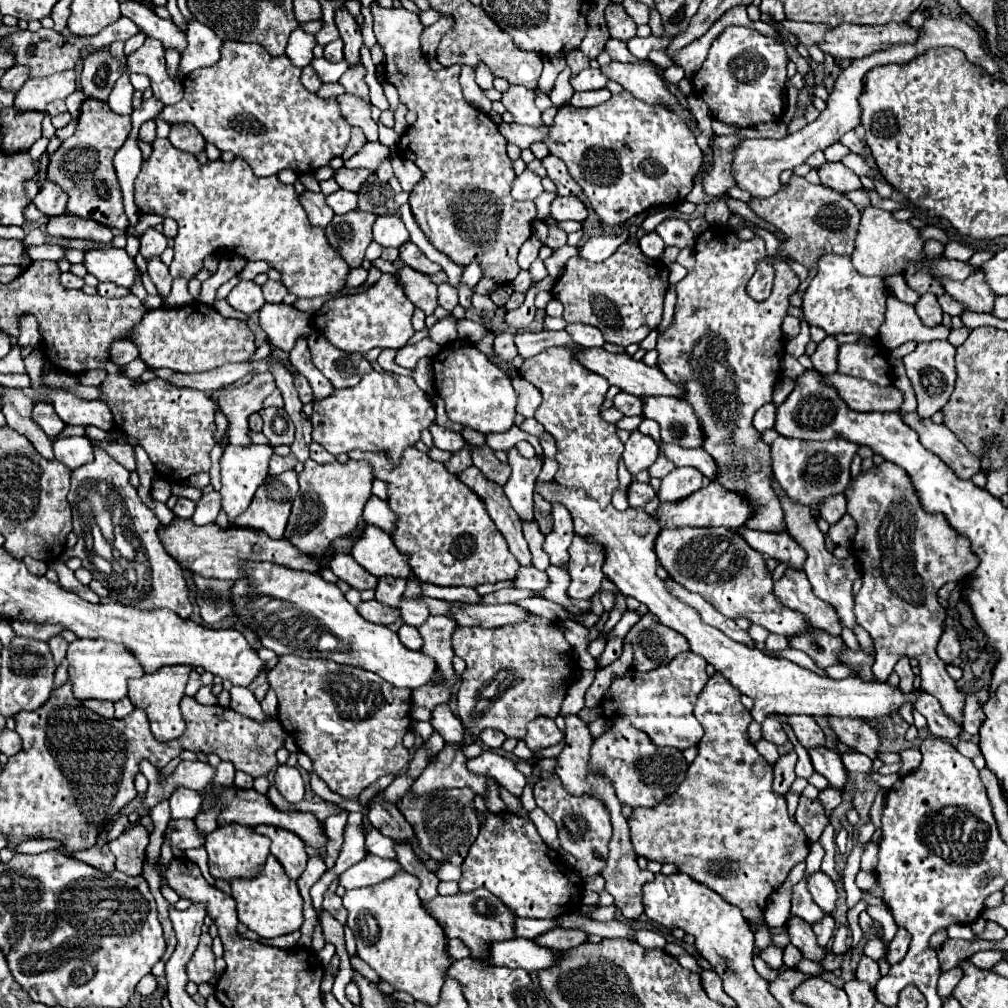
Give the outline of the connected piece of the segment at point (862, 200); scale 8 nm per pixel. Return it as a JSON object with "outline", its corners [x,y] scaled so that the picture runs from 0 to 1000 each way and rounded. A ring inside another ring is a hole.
{"outline":[[[845,189],[838,192],[838,194],[848,202],[852,209],[855,209],[857,206],[864,203],[862,194],[857,189]]]}

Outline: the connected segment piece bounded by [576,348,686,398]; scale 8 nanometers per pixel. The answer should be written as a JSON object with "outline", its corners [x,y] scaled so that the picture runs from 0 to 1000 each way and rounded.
{"outline":[[[579,345],[579,347],[571,349],[571,355],[583,367],[599,373],[607,383],[613,383],[619,389],[629,391],[629,393],[637,393],[637,395],[643,395],[643,393],[669,393],[669,395],[677,395],[681,391],[679,383],[675,383],[671,379],[665,379],[653,363],[645,365],[637,357],[629,357],[623,351],[605,351],[605,349],[597,347],[597,345]]]}

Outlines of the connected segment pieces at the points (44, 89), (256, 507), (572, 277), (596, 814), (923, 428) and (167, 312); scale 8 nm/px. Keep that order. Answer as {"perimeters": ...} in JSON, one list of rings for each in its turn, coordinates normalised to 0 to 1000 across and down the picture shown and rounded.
{"perimeters":[[[[63,69],[46,77],[30,77],[18,91],[14,105],[44,111],[52,99],[65,99],[75,89],[75,71]]],[[[292,466],[266,472],[254,486],[254,494],[248,498],[246,506],[234,514],[234,522],[260,526],[268,534],[280,534],[294,490],[296,476]]],[[[619,240],[603,258],[589,262],[579,256],[565,256],[560,264],[558,274],[552,278],[548,286],[548,294],[554,296],[560,302],[558,315],[562,319],[575,319],[585,321],[597,327],[599,337],[605,341],[633,341],[637,339],[647,327],[653,327],[657,319],[657,308],[659,308],[659,292],[663,288],[663,264],[653,256],[641,256],[631,240]]],[[[548,766],[548,772],[536,772],[530,780],[530,794],[532,798],[552,815],[554,827],[556,827],[556,837],[560,843],[563,843],[571,853],[571,865],[577,871],[585,871],[589,867],[595,867],[599,861],[599,851],[603,849],[603,835],[607,829],[607,817],[605,817],[605,806],[603,802],[589,790],[577,788],[577,790],[567,790],[560,784],[556,772],[552,766]]],[[[891,407],[891,411],[895,413],[895,417],[907,425],[913,433],[913,438],[927,448],[931,454],[935,454],[950,474],[958,476],[964,474],[968,468],[972,468],[972,454],[962,450],[958,446],[958,442],[948,435],[948,431],[944,431],[944,427],[940,427],[937,421],[927,421],[923,415],[917,417],[913,415],[909,409],[903,411],[895,411]]],[[[188,300],[177,306],[153,306],[125,331],[139,347],[139,355],[149,365],[169,365],[175,369],[196,371],[222,363],[224,359],[244,359],[252,349],[252,331],[244,319],[222,315],[210,304]]]]}

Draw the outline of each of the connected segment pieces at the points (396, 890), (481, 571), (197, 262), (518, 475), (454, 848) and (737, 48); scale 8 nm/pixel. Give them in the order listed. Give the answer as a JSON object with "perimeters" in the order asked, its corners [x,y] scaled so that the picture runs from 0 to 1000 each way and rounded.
{"perimeters":[[[[395,863],[387,873],[367,881],[343,883],[339,893],[345,903],[345,919],[353,929],[355,948],[393,982],[405,984],[413,992],[431,998],[437,992],[440,962],[448,956],[448,950],[440,944],[440,927],[435,915],[419,901],[413,887],[415,881],[417,873],[413,869]]],[[[403,444],[395,462],[381,448],[349,446],[345,452],[369,458],[371,472],[385,480],[385,502],[393,512],[393,524],[387,532],[393,544],[407,552],[411,571],[433,581],[464,583],[508,575],[514,556],[504,546],[500,532],[488,522],[476,494],[458,482],[440,460],[427,456],[413,444]]],[[[157,137],[151,143],[149,159],[141,163],[141,169],[133,179],[133,200],[141,212],[157,212],[161,216],[173,216],[177,220],[177,234],[173,236],[173,255],[169,262],[171,276],[179,274],[190,278],[192,272],[200,266],[200,258],[204,254],[216,248],[224,248],[244,258],[262,258],[268,266],[280,272],[280,280],[288,284],[286,290],[294,292],[296,296],[323,294],[339,288],[343,282],[347,264],[325,242],[321,228],[308,224],[304,208],[300,206],[292,185],[280,183],[274,175],[252,175],[250,167],[240,157],[232,157],[230,161],[212,159],[200,165],[194,155],[173,147],[165,137]]],[[[506,444],[504,448],[504,460],[508,464],[508,472],[504,480],[500,482],[500,490],[504,492],[508,504],[514,508],[518,516],[528,516],[528,502],[530,502],[530,478],[536,470],[538,456],[534,452],[520,454],[512,444]]],[[[437,782],[419,790],[413,790],[411,786],[403,786],[395,794],[395,802],[401,808],[401,812],[409,817],[413,823],[413,831],[421,843],[425,843],[427,851],[433,851],[435,855],[444,855],[450,859],[458,859],[460,849],[464,847],[468,835],[472,833],[476,825],[476,815],[472,813],[470,806],[470,784],[466,782]]],[[[722,26],[706,42],[696,67],[688,73],[688,93],[704,105],[710,119],[730,127],[774,119],[778,111],[782,62],[782,52],[774,40],[762,38],[748,28]]]]}

